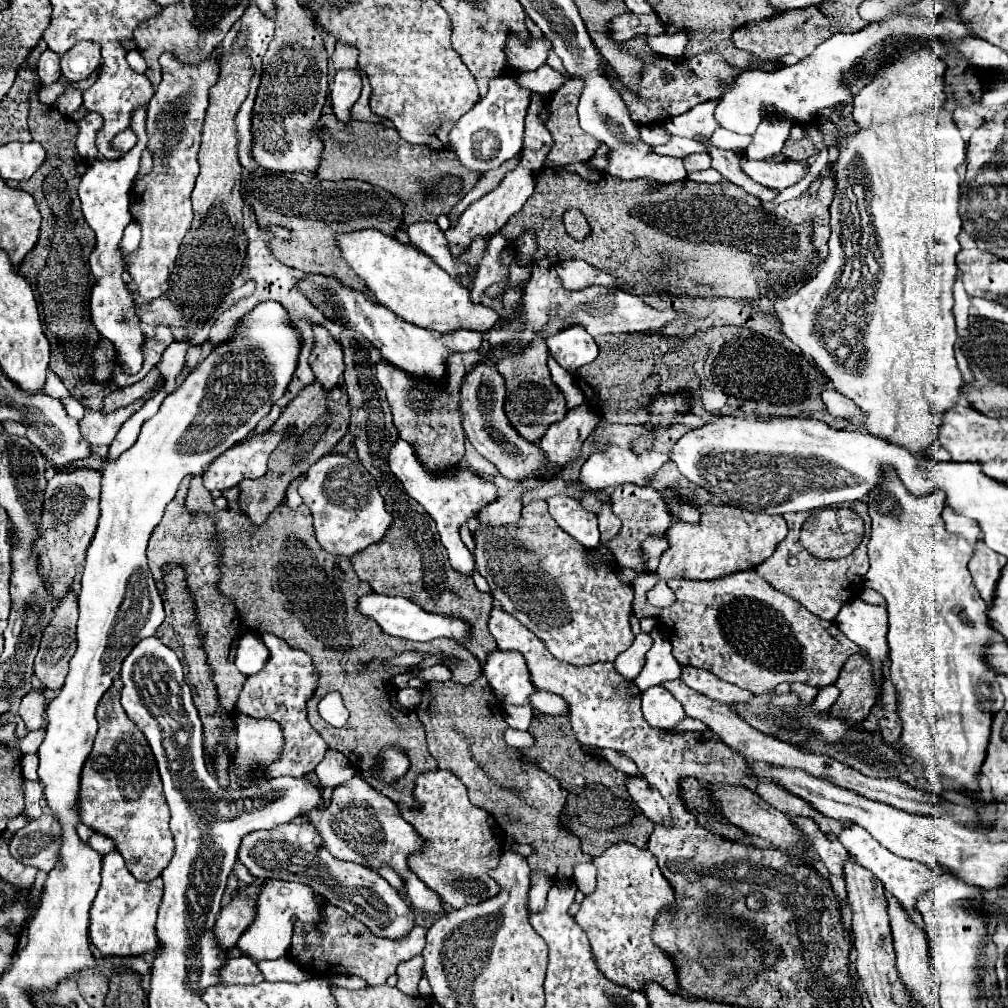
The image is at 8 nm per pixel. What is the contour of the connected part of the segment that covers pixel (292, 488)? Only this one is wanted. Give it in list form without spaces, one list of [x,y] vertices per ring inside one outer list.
[[[301,474],[294,480],[286,491],[286,503],[291,509],[297,508],[302,504],[302,498],[297,492],[297,487],[303,477],[305,477],[305,474]]]

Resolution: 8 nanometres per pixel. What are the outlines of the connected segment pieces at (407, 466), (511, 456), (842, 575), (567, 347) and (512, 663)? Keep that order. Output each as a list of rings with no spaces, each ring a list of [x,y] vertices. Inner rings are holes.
[[[399,439],[389,451],[389,467],[391,467],[391,473],[403,483],[405,491],[417,503],[421,503],[421,507],[437,523],[437,531],[439,531],[441,541],[447,549],[451,567],[463,575],[471,575],[475,569],[475,561],[473,561],[469,551],[465,553],[465,543],[461,541],[459,529],[469,519],[477,517],[477,513],[483,507],[497,501],[499,489],[497,489],[495,481],[481,477],[463,465],[455,465],[455,469],[451,469],[451,473],[443,473],[443,477],[435,477],[435,473],[431,473],[429,469],[423,469],[423,465],[419,465],[419,457],[415,457],[415,449],[411,449],[411,445],[407,445],[403,439]]]
[[[483,361],[475,363],[465,375],[461,387],[463,429],[469,443],[487,461],[491,461],[499,469],[499,473],[509,481],[519,483],[523,481],[523,477],[539,477],[539,481],[549,481],[559,477],[559,469],[555,469],[555,465],[545,465],[547,461],[543,461],[543,453],[539,453],[539,445],[515,433],[515,427],[507,421],[507,413],[503,405],[505,405],[505,381],[503,375],[497,371],[497,365],[491,361],[487,361],[487,365],[483,365]]]
[[[855,501],[855,503],[847,503],[843,507],[855,511],[865,521],[865,537],[859,543],[857,551],[853,551],[845,559],[815,559],[813,555],[807,555],[807,549],[799,543],[799,531],[807,519],[807,513],[785,513],[783,519],[789,525],[789,535],[777,545],[775,553],[755,569],[759,573],[759,577],[763,577],[771,587],[775,587],[777,591],[783,591],[791,599],[799,601],[813,615],[827,619],[827,621],[833,621],[837,617],[843,603],[861,595],[863,583],[865,583],[865,573],[869,569],[867,541],[871,535],[871,519],[867,517],[867,505],[863,501]]]
[[[571,325],[547,337],[547,347],[555,361],[567,371],[581,369],[597,359],[597,345],[583,325]]]
[[[501,649],[491,651],[483,665],[483,677],[501,703],[531,705],[531,693],[535,693],[535,685],[521,653]]]

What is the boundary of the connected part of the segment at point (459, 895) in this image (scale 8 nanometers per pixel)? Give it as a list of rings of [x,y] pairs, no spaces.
[[[427,771],[417,777],[415,799],[423,809],[405,809],[403,817],[417,829],[427,845],[423,853],[409,857],[409,867],[453,909],[495,897],[501,889],[499,883],[489,877],[489,871],[499,865],[499,825],[495,817],[469,801],[465,785],[451,771]]]

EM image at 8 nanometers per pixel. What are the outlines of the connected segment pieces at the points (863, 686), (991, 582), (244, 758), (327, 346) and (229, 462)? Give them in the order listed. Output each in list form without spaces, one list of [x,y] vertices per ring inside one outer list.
[[[863,653],[847,659],[847,665],[843,665],[835,687],[839,689],[839,697],[829,707],[827,715],[843,719],[849,729],[857,729],[861,721],[865,721],[877,699],[869,659]]]
[[[983,541],[975,545],[975,557],[969,563],[969,571],[975,581],[975,589],[979,589],[979,595],[983,601],[991,605],[991,597],[995,597],[995,585],[999,583],[999,573],[1007,565],[1007,557],[995,553],[989,549]]]
[[[239,713],[235,717],[235,725],[237,749],[233,755],[233,767],[237,779],[245,777],[251,769],[259,773],[263,765],[271,765],[271,761],[279,757],[279,749],[283,747],[283,729],[279,729],[279,723]]]
[[[315,327],[315,347],[309,357],[309,365],[317,377],[317,381],[333,391],[341,387],[341,379],[345,373],[345,363],[343,363],[343,351],[341,345],[327,333],[323,327]]]
[[[263,433],[257,435],[255,439],[249,439],[241,445],[227,449],[203,473],[203,485],[209,491],[213,489],[223,491],[235,487],[243,479],[263,477],[267,471],[267,459],[281,439],[283,435]]]

